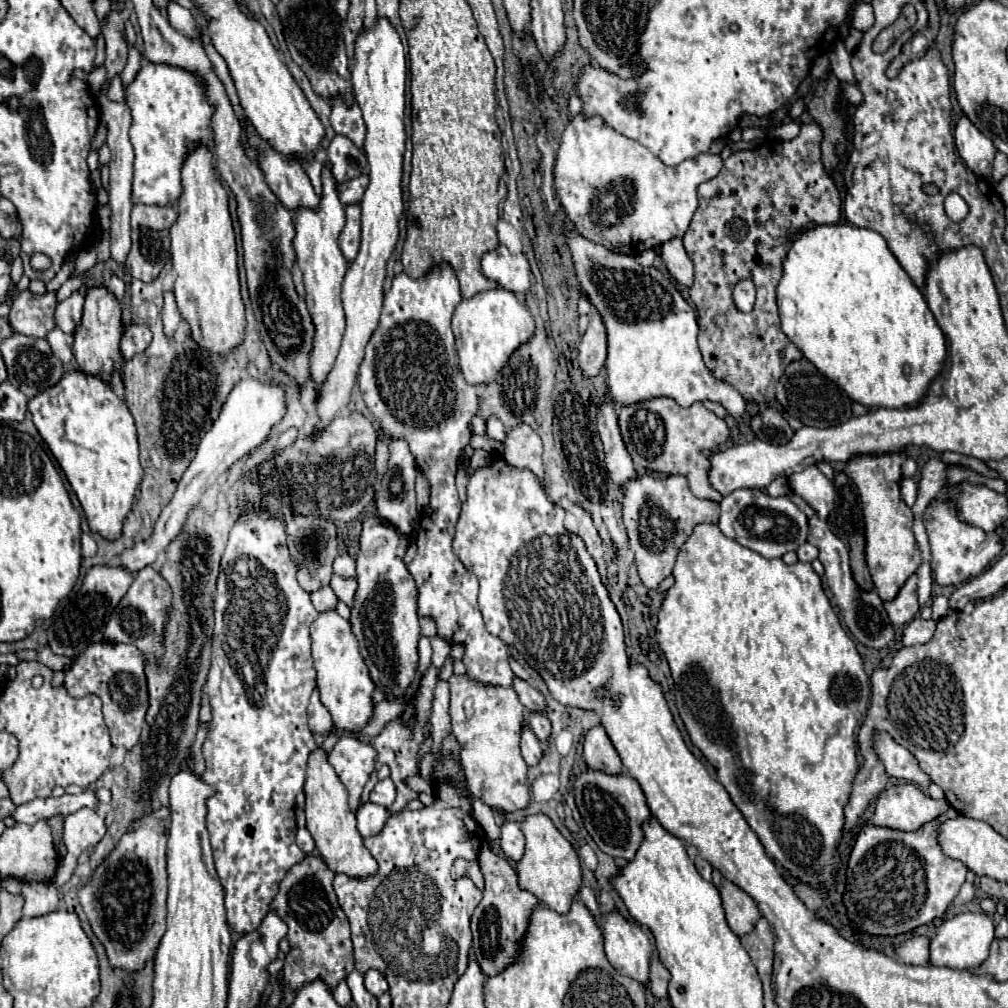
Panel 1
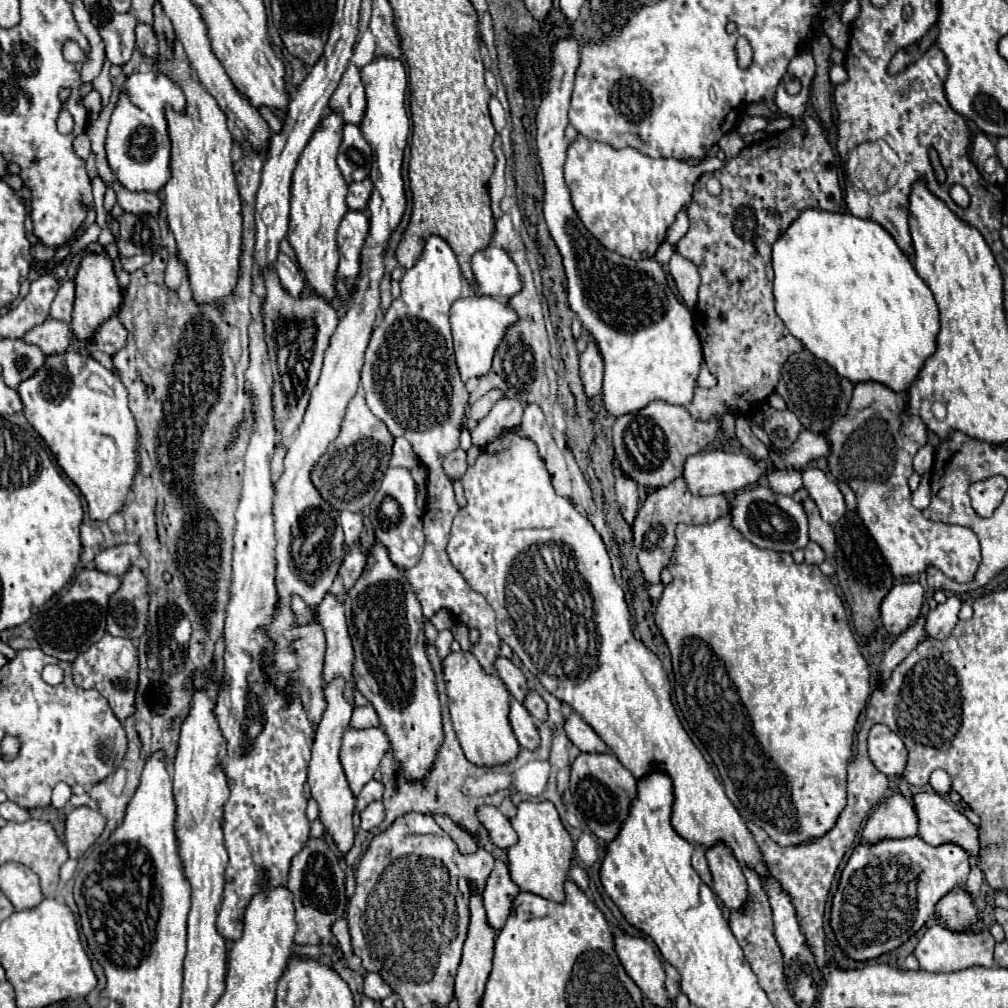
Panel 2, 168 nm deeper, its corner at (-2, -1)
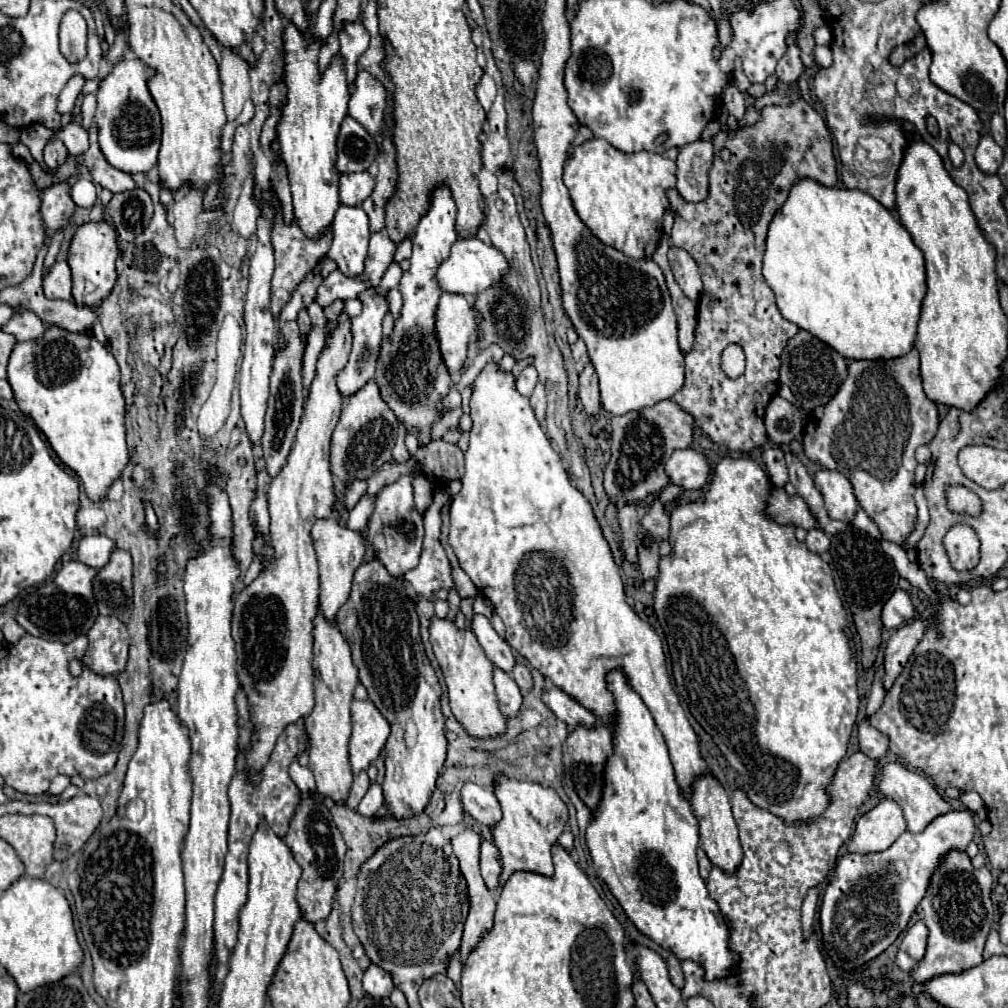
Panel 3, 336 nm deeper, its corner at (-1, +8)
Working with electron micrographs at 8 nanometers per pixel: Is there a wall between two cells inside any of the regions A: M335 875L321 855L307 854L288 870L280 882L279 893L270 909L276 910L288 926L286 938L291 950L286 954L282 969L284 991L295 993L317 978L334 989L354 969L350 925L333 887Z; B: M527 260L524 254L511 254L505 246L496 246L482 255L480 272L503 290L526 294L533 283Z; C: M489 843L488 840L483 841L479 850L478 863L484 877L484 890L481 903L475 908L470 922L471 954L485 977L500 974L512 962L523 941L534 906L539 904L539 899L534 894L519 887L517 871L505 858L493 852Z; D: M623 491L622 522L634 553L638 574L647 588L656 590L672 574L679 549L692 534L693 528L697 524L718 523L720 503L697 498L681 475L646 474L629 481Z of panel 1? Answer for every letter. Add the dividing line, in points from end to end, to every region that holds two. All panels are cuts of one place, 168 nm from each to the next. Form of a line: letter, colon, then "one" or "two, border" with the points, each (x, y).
A: one
B: one
C: one
D: one

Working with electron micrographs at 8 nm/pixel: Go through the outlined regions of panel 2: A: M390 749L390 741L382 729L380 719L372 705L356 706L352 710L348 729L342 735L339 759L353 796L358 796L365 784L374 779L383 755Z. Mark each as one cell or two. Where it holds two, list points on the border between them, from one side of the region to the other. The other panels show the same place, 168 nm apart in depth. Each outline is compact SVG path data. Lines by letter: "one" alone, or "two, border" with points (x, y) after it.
A: two, border (379, 727), (363, 727), (348, 728)

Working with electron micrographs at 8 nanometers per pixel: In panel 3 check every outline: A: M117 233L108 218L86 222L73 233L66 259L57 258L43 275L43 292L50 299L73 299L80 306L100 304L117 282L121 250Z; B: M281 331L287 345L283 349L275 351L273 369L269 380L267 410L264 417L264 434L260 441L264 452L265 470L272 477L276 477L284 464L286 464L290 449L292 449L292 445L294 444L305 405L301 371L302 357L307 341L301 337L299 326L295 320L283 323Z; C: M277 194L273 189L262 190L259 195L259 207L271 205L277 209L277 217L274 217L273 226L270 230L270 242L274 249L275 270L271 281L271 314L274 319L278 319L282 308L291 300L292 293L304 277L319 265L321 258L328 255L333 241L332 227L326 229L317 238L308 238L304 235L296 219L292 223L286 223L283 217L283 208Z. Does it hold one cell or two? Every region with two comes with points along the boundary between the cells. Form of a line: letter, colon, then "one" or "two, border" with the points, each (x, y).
A: two, border (66, 258), (70, 271), (70, 293), (72, 298)
B: one
C: one

